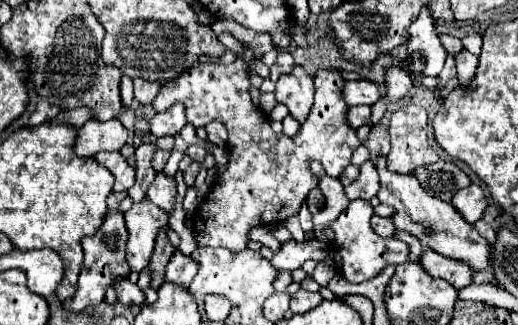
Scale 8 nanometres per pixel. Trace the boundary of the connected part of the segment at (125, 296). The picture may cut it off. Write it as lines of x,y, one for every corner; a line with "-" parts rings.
123,280
123,282
115,284
115,292
117,292
117,298
123,306
133,306
133,304
143,304
145,302
143,290
129,280

